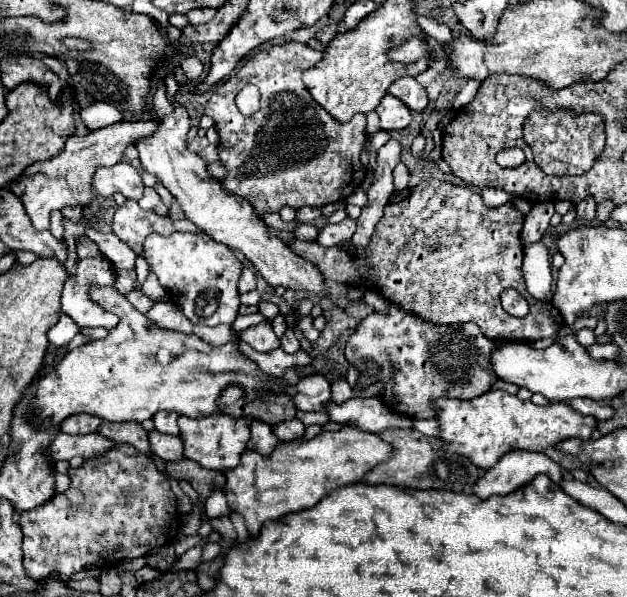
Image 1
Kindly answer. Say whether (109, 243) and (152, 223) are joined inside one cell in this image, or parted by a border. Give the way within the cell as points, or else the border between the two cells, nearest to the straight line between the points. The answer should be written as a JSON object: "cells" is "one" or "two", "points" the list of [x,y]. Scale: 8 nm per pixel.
{"cells":"two","points":[[110,229],[137,255]]}

